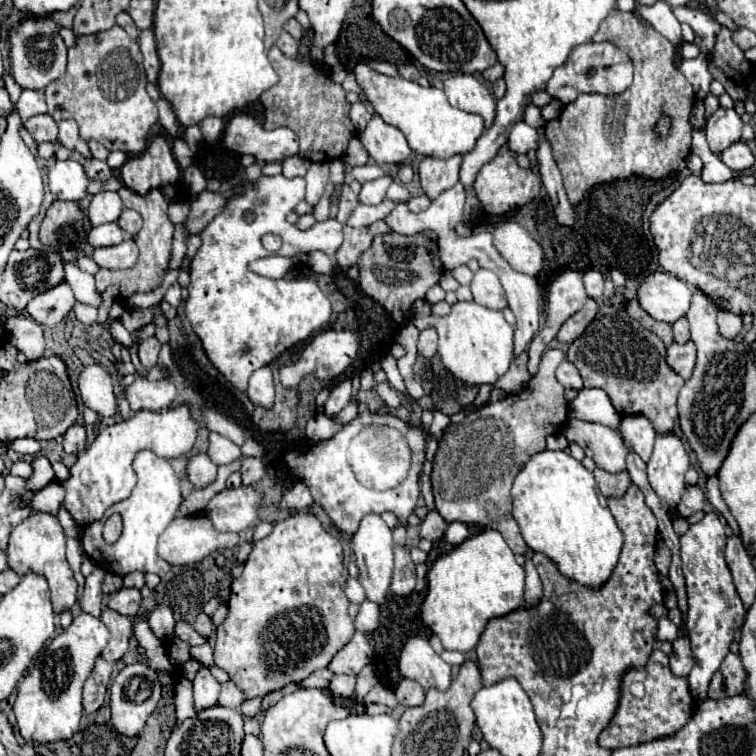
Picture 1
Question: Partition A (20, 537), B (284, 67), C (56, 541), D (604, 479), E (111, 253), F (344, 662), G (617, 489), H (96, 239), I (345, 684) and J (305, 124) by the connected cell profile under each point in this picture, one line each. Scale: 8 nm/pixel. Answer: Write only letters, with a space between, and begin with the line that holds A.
A C
B J
D G
E
F
H
I

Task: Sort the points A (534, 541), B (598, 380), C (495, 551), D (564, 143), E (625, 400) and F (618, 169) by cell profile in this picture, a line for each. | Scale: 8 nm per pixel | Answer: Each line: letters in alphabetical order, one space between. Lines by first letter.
A
B E
C
D F

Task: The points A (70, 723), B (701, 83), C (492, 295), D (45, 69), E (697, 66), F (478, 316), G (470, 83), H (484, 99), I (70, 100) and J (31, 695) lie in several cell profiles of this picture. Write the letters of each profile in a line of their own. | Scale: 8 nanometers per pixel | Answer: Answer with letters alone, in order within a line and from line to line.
A J
B E
C
D
F
G H
I

